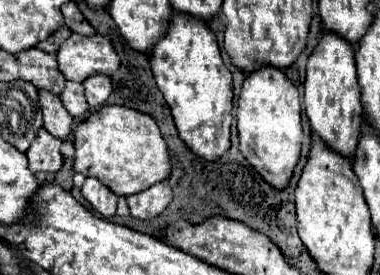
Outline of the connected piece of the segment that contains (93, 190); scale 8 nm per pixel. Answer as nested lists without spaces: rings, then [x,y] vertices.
[[[87,176],[81,186],[83,196],[91,202],[95,212],[99,212],[103,218],[111,218],[117,210],[117,196],[95,176]]]

